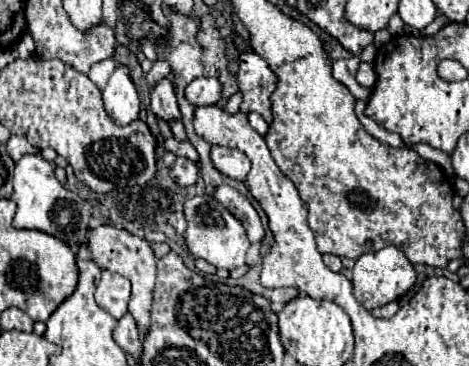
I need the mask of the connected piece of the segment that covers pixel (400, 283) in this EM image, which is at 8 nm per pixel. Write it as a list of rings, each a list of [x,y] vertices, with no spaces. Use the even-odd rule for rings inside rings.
[[[384,247],[374,253],[364,253],[356,261],[352,283],[354,283],[354,297],[360,301],[360,305],[364,305],[368,311],[372,311],[376,307],[390,303],[390,301],[396,301],[406,291],[410,291],[416,283],[416,271],[400,249]]]

